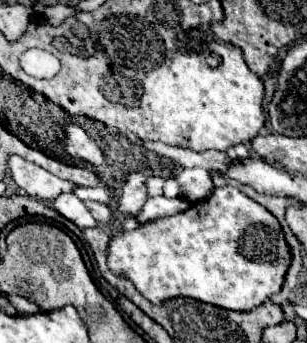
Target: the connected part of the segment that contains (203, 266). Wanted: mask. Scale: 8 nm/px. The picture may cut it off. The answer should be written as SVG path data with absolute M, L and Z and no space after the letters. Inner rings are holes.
M223 186L215 188L215 192L209 198L195 202L185 212L177 212L173 216L165 216L149 224L141 224L135 230L119 232L117 236L113 236L107 248L107 266L111 272L131 280L137 292L141 292L153 304L159 304L161 300L169 300L175 296L189 296L227 310L249 312L267 302L273 294L281 292L285 274L291 266L291 248L285 240L279 220L265 206L257 204L233 186ZM251 226L253 258L247 258L241 254L239 242Z

